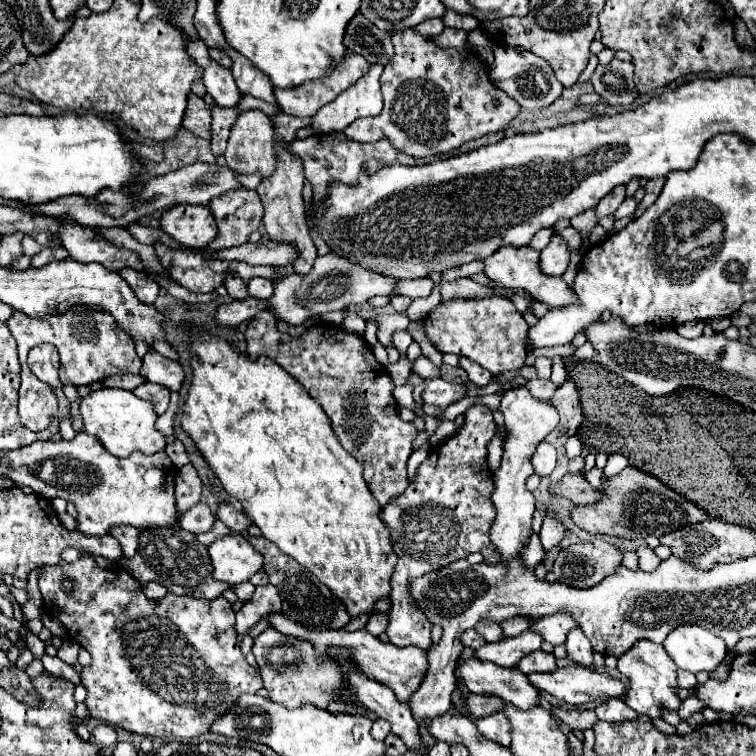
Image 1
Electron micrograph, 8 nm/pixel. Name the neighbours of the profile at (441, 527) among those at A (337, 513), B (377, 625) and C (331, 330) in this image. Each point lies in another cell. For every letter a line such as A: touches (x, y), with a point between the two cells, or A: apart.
A: touches (393, 550)
B: touches (389, 621)
C: touches (397, 497)

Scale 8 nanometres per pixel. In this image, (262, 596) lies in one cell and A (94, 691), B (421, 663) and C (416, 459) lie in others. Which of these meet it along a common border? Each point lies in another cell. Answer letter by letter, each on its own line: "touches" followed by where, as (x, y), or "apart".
A: touches (234, 625)
B: touches (270, 613)
C: apart

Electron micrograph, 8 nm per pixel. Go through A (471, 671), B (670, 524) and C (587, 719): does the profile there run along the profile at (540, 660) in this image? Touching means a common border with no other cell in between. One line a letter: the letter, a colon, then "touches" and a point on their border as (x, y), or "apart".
A: touches (520, 670)
B: apart
C: apart

